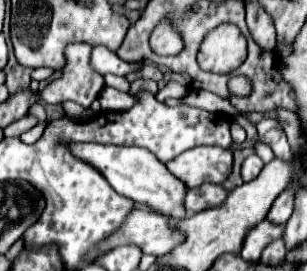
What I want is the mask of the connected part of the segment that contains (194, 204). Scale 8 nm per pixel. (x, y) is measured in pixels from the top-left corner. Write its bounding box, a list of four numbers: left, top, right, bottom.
[186,184,228,214]

